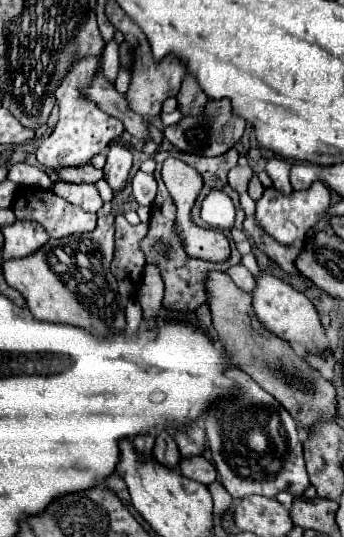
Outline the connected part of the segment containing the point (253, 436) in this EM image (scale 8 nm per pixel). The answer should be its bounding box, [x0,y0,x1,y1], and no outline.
[203,370,309,500]

